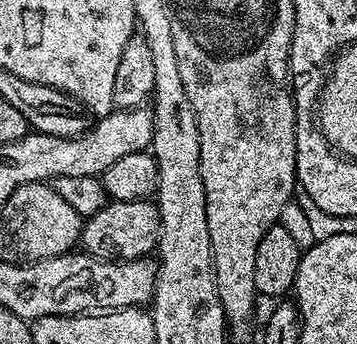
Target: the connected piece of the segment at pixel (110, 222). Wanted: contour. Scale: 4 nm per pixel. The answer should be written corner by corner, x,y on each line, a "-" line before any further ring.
152,199
106,202
99,214
88,217
81,229
80,247
99,260
140,260
148,257
161,239
161,215

